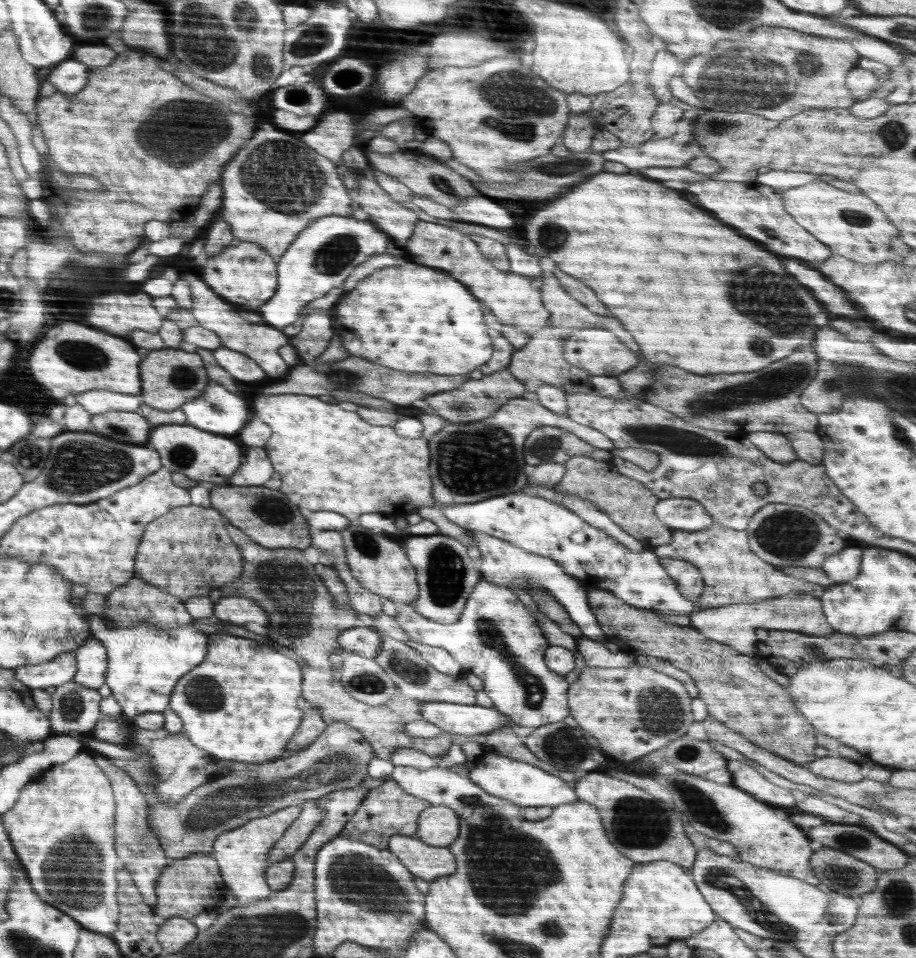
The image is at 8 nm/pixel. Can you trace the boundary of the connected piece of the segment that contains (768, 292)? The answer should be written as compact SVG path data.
M602 172L602 174L590 176L582 184L574 186L570 192L556 198L554 204L544 204L542 208L538 208L530 216L530 220L526 222L526 238L532 244L534 254L548 256L550 260L556 262L556 266L562 272L566 272L574 278L580 278L586 286L592 286L596 296L610 308L608 312L612 316L616 316L624 326L628 326L626 330L632 334L632 338L640 346L642 356L664 354L664 356L658 356L658 358L664 358L664 360L639 360L638 366L632 371L616 376L624 392L640 393L648 387L653 382L654 377L650 373L652 373L654 367L658 367L658 364L678 366L678 368L684 368L684 370L692 370L692 373L712 372L712 374L716 374L716 372L724 372L724 374L734 374L734 372L762 370L768 364L772 364L776 360L783 360L794 354L794 351L805 347L808 340L804 340L804 332L814 330L814 326L816 326L814 316L820 312L820 304L814 298L810 298L810 292L800 282L796 282L796 290L794 290L794 278L784 270L784 266L776 258L776 254L770 256L770 252L756 246L756 242L752 242L748 238L742 238L740 234L732 232L728 226L724 226L722 222L712 218L708 212L696 208L692 202L682 198L680 192L670 190L670 188L650 180L650 178L642 178L642 176L636 176L636 174L608 174L608 172Z

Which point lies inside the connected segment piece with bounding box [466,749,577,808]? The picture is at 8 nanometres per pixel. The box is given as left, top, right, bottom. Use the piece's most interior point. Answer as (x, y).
(522, 783)

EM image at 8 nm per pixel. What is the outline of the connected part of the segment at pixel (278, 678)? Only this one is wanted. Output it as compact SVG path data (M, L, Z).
M216 633L207 636L204 660L186 673L172 689L168 709L180 716L188 740L208 754L225 761L260 764L274 761L299 729L305 710L298 709L302 684L301 666L280 653L275 645Z

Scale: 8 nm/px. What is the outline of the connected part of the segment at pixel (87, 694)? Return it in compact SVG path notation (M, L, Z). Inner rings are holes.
M71 680L57 686L51 694L53 708L49 714L49 724L52 726L52 735L82 734L91 732L97 726L101 716L101 700L103 696L96 688L86 688L77 681Z

